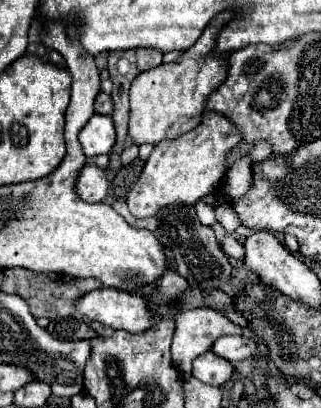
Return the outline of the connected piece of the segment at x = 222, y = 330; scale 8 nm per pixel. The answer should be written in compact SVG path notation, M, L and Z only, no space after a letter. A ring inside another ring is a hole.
M213 308L181 310L177 312L177 326L171 344L171 356L177 370L191 376L191 362L197 354L209 352L219 336L239 336L241 326Z

